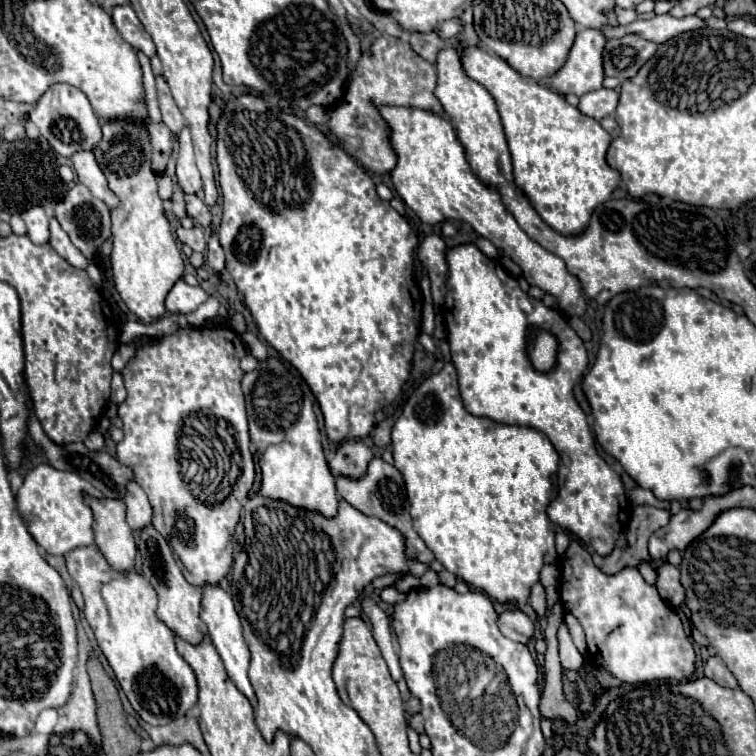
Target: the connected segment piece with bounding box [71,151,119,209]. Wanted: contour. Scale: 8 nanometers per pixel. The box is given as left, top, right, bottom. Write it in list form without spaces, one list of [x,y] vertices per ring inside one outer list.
[[[79,151],[71,157],[71,163],[73,163],[73,169],[77,173],[77,179],[79,183],[83,183],[97,199],[101,199],[109,209],[115,209],[119,199],[117,195],[109,189],[109,183],[107,183],[107,177],[105,173],[99,169],[93,153],[89,151]]]

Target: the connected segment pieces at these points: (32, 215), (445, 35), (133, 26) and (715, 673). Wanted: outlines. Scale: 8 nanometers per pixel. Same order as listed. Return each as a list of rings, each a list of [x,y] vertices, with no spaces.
[[[41,205],[29,207],[21,217],[27,225],[27,235],[35,245],[49,241],[49,217]]]
[[[447,20],[442,23],[438,29],[438,35],[444,39],[450,39],[463,31],[463,26],[453,20]]]
[[[119,5],[113,9],[113,23],[117,27],[117,31],[121,33],[121,37],[135,49],[143,51],[149,59],[153,57],[153,39],[149,37],[149,33],[145,31],[145,27],[141,25],[141,21],[137,19],[135,11],[131,9],[131,5]]]
[[[709,657],[707,665],[705,665],[705,675],[707,675],[709,679],[713,679],[715,683],[721,683],[723,687],[729,687],[729,689],[739,687],[737,679],[735,679],[733,673],[727,669],[727,665],[721,661],[721,657]]]

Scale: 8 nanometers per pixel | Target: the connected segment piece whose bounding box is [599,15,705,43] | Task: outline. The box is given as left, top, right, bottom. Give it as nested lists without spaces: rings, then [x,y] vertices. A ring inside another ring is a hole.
[[[657,15],[649,21],[633,21],[629,25],[603,25],[599,31],[605,35],[605,39],[613,39],[613,37],[623,37],[625,33],[633,33],[633,35],[639,35],[647,41],[653,41],[653,43],[665,43],[667,39],[675,37],[675,35],[681,35],[685,31],[693,31],[693,29],[699,29],[703,27],[703,19],[695,17],[695,15],[689,15],[689,17],[683,17],[683,19],[675,19],[671,15]]]

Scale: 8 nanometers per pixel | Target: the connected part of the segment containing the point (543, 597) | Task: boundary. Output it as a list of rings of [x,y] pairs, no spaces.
[[[535,583],[533,585],[533,589],[531,589],[531,607],[535,609],[535,613],[541,617],[541,615],[545,615],[545,611],[547,611],[547,593],[545,593],[545,587],[543,587],[543,583]]]

